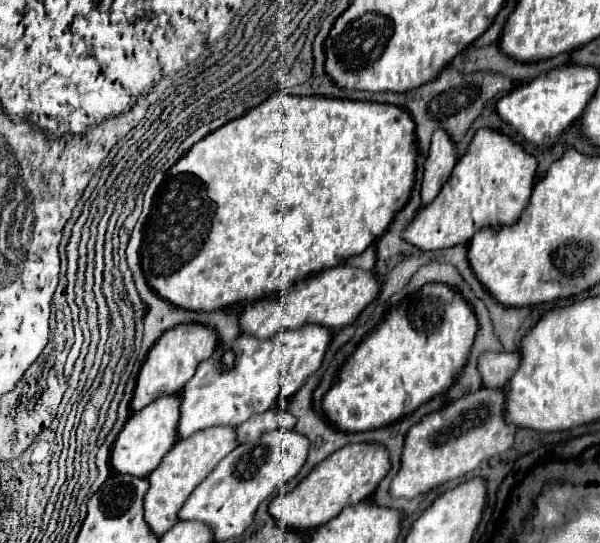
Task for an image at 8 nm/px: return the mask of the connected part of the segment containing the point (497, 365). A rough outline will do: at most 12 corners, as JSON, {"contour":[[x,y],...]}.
{"contour":[[483,353],[477,365],[483,387],[503,389],[519,353]]}

